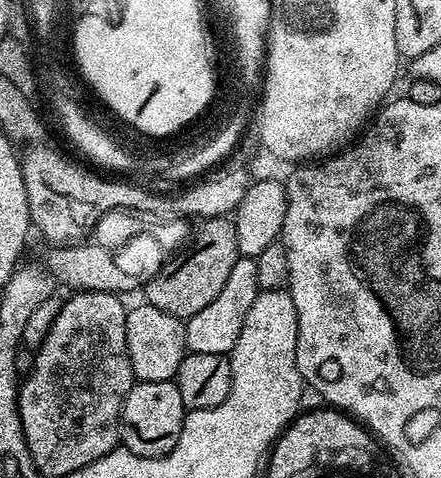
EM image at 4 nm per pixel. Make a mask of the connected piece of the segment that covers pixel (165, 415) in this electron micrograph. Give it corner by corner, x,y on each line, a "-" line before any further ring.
174,380
165,382
138,381
129,390
123,403
121,417
121,444
138,456
164,456
177,446
185,409
181,402
181,390

